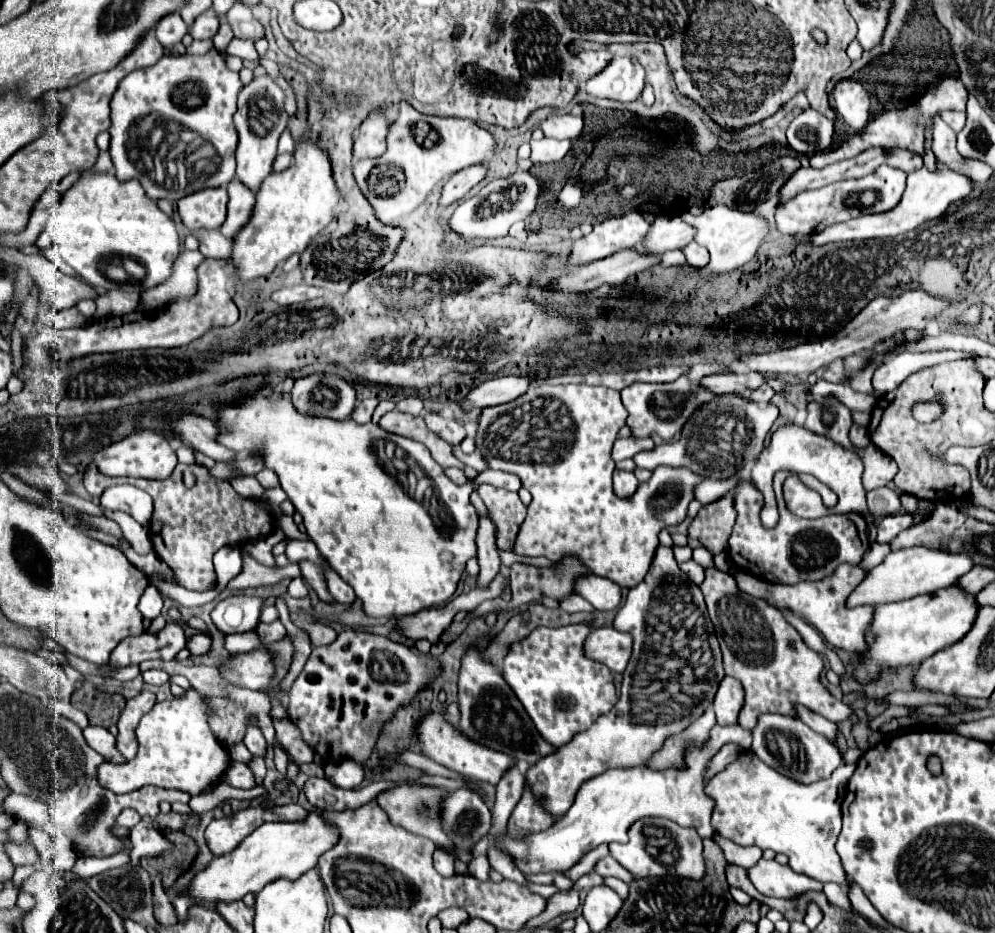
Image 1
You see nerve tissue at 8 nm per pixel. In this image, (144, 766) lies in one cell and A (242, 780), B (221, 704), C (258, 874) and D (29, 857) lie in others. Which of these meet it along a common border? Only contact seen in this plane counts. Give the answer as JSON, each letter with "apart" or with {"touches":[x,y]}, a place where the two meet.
{"A":{"touches":[225,770]},"B":{"touches":[209,716]},"C":"apart","D":"apart"}

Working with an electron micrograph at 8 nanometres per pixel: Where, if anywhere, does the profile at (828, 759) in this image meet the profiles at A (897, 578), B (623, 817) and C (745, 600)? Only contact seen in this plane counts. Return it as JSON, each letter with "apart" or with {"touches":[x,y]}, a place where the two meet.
{"A":"apart","B":{"touches":[752,739]},"C":{"touches":[773,713]}}

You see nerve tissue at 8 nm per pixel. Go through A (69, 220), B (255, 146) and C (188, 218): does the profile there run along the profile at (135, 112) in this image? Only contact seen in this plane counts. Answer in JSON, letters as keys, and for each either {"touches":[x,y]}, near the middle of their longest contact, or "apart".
{"A":{"touches":[138,181]},"B":{"touches":[236,131]},"C":{"touches":[217,187]}}

